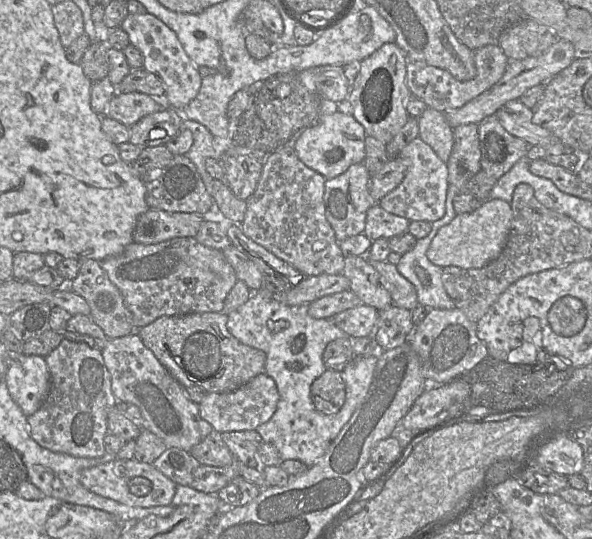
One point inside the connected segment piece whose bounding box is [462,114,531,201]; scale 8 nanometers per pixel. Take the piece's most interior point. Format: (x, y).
(500, 150)

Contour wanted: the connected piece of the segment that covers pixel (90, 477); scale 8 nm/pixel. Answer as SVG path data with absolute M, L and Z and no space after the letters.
M116 459L91 468L80 474L81 484L89 491L133 507L169 505L175 495L176 484L153 464L132 459Z

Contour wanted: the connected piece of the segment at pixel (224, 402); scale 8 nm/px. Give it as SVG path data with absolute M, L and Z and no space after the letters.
M261 373L236 390L225 393L207 393L198 404L200 417L207 421L214 431L235 432L256 430L274 414L279 401L279 393L274 380Z

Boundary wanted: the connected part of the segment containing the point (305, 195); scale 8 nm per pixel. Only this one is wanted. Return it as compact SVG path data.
M284 145L265 157L259 182L254 193L246 200L245 217L239 224L241 231L253 242L289 263L306 277L341 274L344 268L345 257L325 216L325 181L324 176L307 167L297 157L294 147Z

